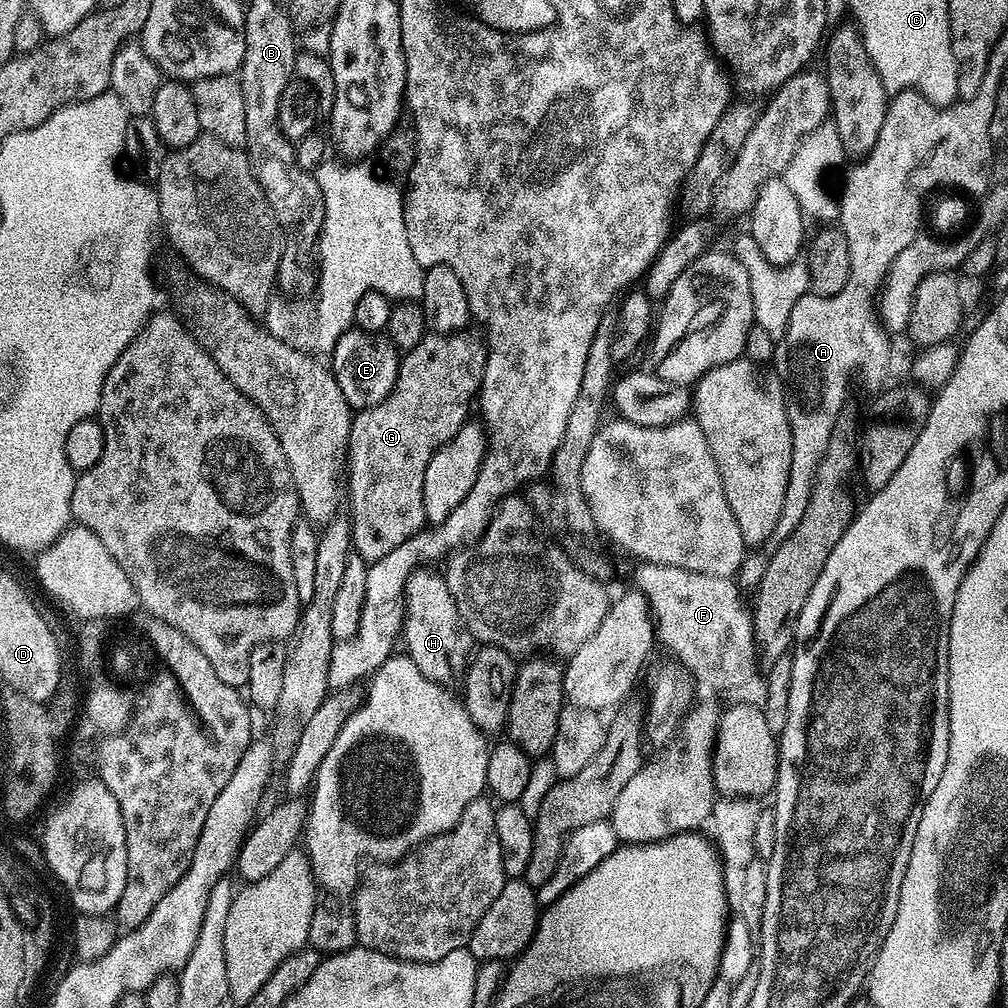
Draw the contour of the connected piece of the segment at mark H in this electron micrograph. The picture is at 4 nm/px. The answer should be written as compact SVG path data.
M421 566L410 574L404 587L404 630L402 644L405 644L406 654L422 670L426 678L445 686L451 685L451 680L463 677L469 659L474 651L474 637L458 614L458 606L446 586L443 575L439 571L428 572L427 567Z

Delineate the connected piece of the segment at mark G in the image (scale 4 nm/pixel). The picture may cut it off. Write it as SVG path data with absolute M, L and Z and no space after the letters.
M465 330L463 332L429 331L422 338L422 342L418 342L418 346L414 346L414 350L403 353L400 369L396 375L396 381L388 397L382 402L378 402L378 406L359 409L352 417L346 447L346 512L352 521L352 546L355 555L361 556L363 560L371 562L378 558L386 558L386 554L390 554L390 550L396 549L397 546L402 546L402 542L406 542L406 538L418 534L420 529L425 527L426 510L424 509L424 499L422 498L422 486L426 478L426 466L430 466L430 458L434 458L436 451L446 442L450 442L450 438L454 438L454 434L458 434L460 427L469 419L468 407L470 407L471 404L473 407L474 401L477 399L480 391L480 384L484 381L486 358L488 357L488 341L479 331L476 331L477 333L472 331L473 330Z

